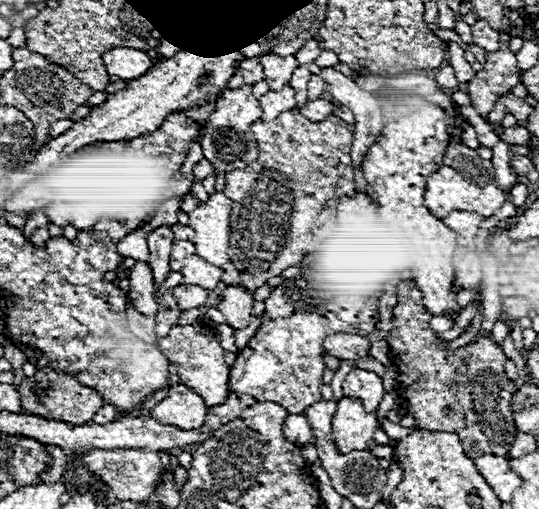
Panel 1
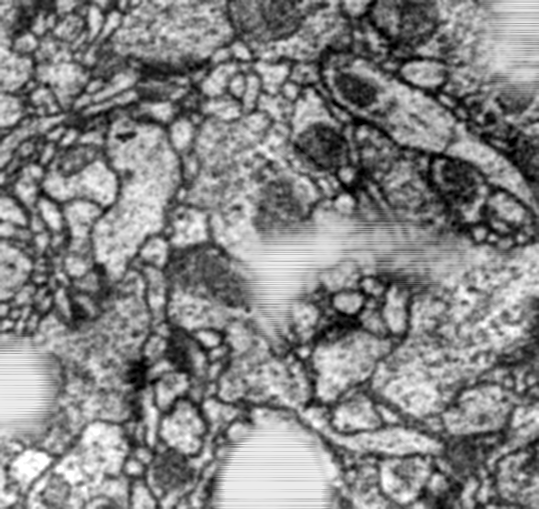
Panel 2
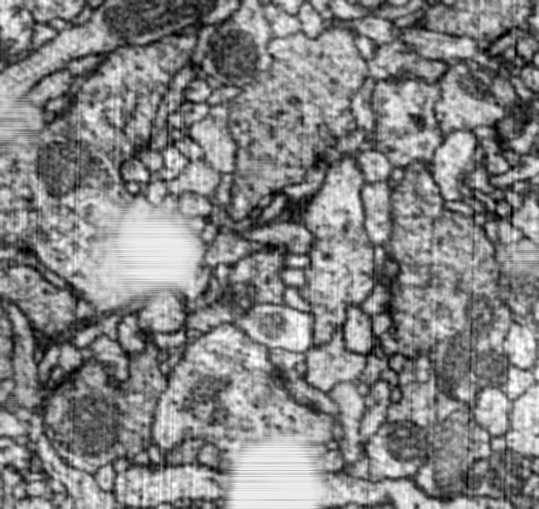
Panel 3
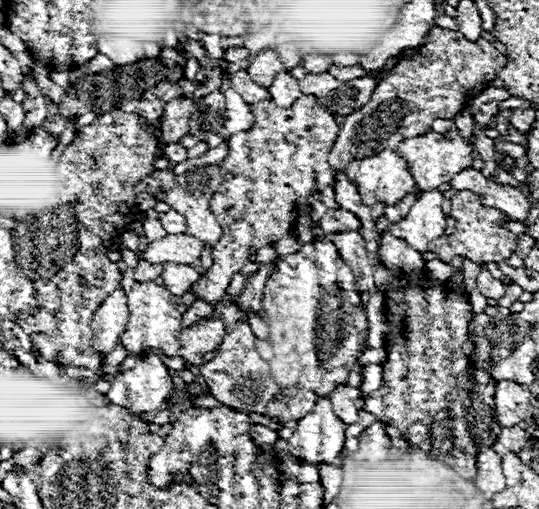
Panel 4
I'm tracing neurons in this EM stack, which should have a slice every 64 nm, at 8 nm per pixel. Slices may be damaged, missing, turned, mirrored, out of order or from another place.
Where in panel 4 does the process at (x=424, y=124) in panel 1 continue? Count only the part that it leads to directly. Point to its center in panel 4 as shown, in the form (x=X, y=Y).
(x=386, y=179)

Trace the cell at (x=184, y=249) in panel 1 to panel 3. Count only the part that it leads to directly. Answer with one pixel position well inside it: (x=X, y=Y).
(x=173, y=162)

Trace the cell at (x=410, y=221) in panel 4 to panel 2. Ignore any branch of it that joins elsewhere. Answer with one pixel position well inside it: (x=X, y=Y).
(x=79, y=216)

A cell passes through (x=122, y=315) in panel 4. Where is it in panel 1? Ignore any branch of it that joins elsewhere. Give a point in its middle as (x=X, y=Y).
(x=143, y=294)

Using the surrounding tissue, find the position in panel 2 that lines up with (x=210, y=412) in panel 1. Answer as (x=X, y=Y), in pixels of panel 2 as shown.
(x=323, y=415)

